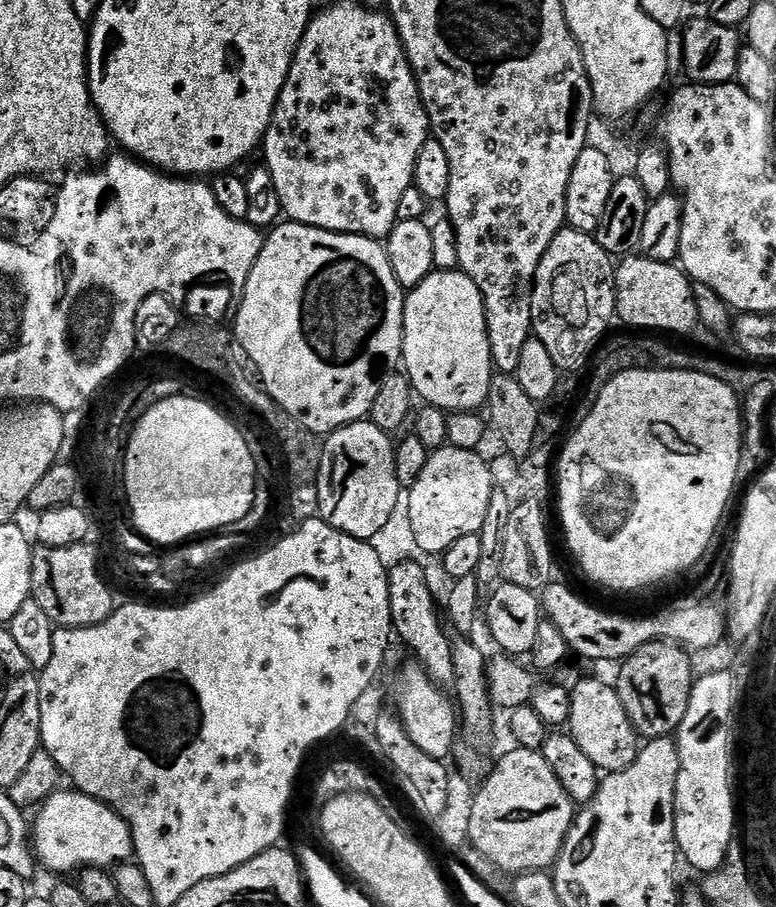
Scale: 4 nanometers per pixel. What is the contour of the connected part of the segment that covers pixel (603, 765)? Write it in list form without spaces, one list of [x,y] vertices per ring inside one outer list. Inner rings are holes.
[[[580,680],[571,685],[570,715],[567,731],[578,742],[578,747],[601,773],[621,772],[634,762],[642,747],[641,737],[622,706],[615,687],[604,680]]]

